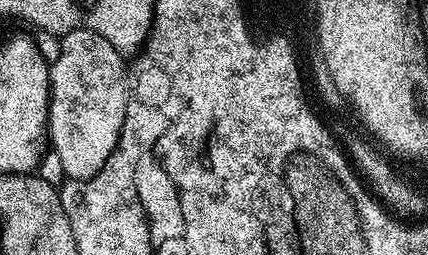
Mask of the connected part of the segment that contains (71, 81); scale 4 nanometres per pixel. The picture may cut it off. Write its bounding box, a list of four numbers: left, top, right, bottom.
[47,25,129,179]

